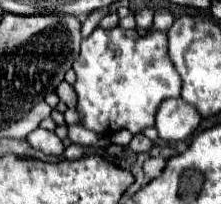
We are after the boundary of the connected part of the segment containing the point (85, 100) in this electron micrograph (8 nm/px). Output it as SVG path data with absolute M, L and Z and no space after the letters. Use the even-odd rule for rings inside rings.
M117 26L110 27L110 29L97 27L89 37L82 40L82 51L80 51L78 59L74 61L74 71L76 71L76 77L78 77L76 83L74 83L74 89L76 89L76 95L78 95L78 105L76 105L76 109L78 109L78 113L82 115L82 125L84 125L86 129L96 131L96 133L116 133L116 131L120 131L120 129L128 129L128 131L132 131L132 133L142 133L142 129L154 125L154 117L156 117L158 105L160 105L164 99L168 99L168 97L180 97L181 94L181 77L176 73L176 69L174 69L174 65L172 65L172 61L170 61L170 57L168 57L168 35L166 35L166 31L158 31L158 29L156 29L156 31L148 31L146 35L138 35L136 29L128 29L128 27Z

